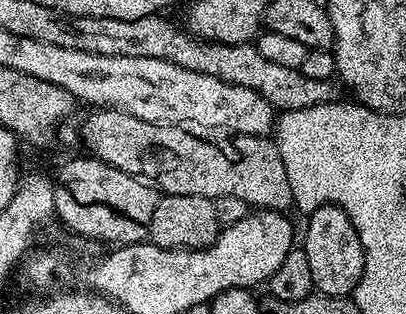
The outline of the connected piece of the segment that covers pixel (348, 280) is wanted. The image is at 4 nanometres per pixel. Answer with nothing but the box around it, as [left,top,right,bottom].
[301,205,365,297]

